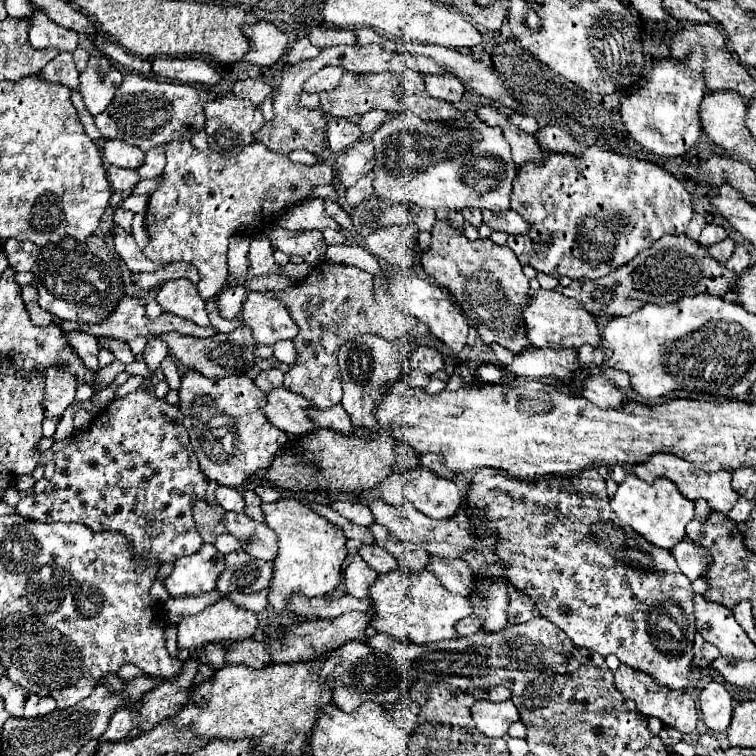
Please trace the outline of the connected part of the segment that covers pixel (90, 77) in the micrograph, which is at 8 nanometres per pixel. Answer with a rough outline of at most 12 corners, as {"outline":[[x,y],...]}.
{"outline":[[90,57],[78,91],[98,115],[110,105],[122,73],[108,57]]}

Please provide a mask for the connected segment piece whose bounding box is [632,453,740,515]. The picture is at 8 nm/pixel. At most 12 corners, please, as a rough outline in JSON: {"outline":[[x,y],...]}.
{"outline":[[656,453],[632,473],[668,477],[690,501],[724,515],[740,499],[732,471],[702,473],[680,457]]}

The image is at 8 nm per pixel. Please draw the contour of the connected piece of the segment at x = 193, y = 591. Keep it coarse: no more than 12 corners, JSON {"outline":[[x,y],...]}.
{"outline":[[214,545],[180,557],[164,587],[170,597],[216,589],[224,555]]}

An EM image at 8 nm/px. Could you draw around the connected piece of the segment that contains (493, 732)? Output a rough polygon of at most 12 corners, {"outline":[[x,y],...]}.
{"outline":[[478,701],[472,719],[488,737],[504,737],[518,721],[512,701]]}

